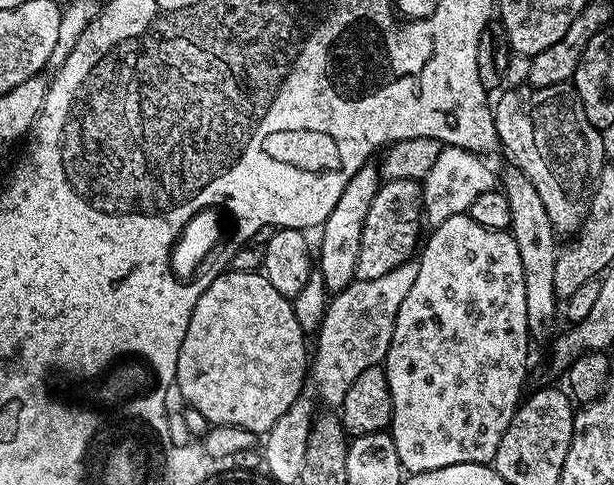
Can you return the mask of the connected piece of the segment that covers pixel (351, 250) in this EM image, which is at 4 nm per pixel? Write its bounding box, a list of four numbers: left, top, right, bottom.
[315,164,380,294]

